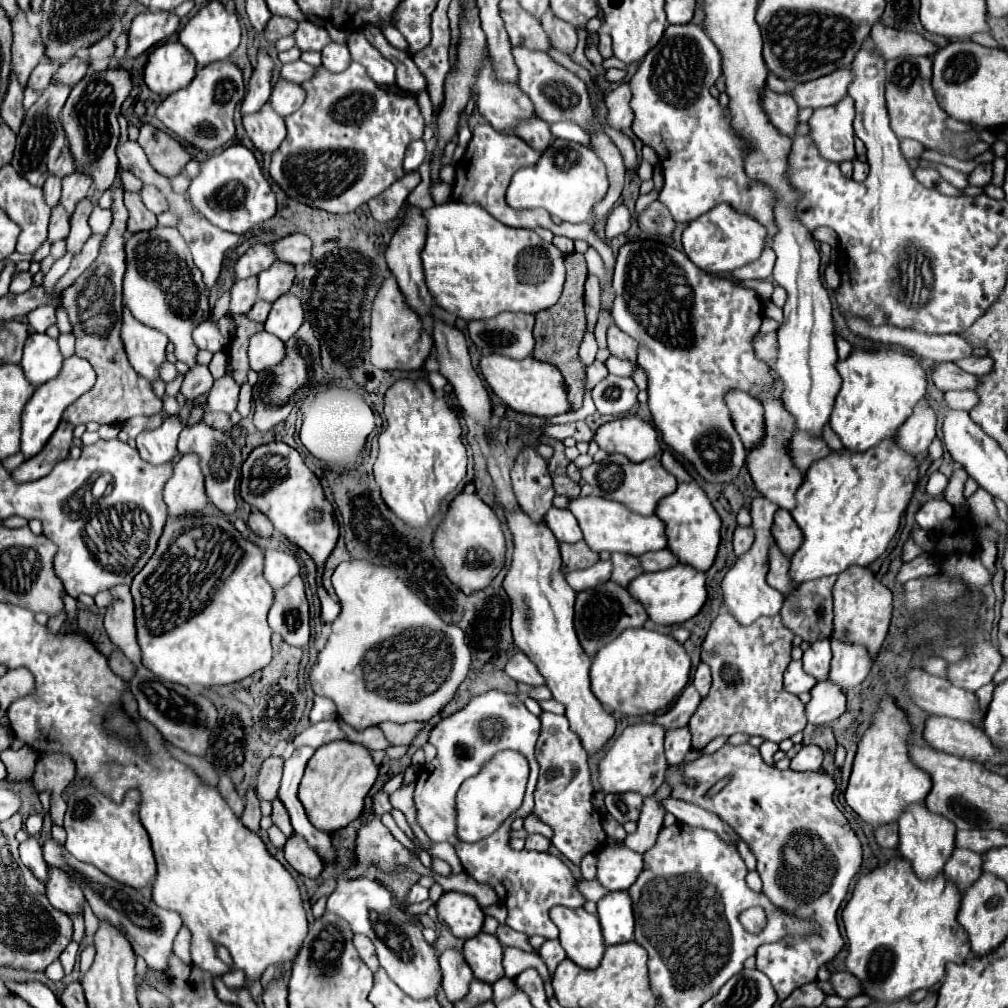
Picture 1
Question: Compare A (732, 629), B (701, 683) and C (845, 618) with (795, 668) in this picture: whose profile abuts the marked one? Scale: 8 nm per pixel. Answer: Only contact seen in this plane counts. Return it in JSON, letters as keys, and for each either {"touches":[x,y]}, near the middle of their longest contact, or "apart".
{"A":{"touches":[783,684]},"B":"apart","C":"apart"}

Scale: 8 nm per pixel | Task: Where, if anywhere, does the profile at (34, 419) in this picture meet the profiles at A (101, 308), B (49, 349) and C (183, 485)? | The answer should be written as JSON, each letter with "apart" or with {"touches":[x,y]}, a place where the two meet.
{"A":{"touches":[89,388]},"B":{"touches":[52,377]},"C":"apart"}

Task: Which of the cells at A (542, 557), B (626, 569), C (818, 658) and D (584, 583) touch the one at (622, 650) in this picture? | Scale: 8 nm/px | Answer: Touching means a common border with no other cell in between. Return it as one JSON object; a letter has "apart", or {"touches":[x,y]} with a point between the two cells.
{"A":{"touches":[593,692]},"B":"apart","C":"apart","D":"apart"}

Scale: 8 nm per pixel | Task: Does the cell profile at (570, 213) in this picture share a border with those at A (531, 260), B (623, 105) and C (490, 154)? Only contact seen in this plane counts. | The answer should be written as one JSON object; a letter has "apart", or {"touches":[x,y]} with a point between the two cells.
{"A":"apart","B":"apart","C":{"touches":[525,208]}}

